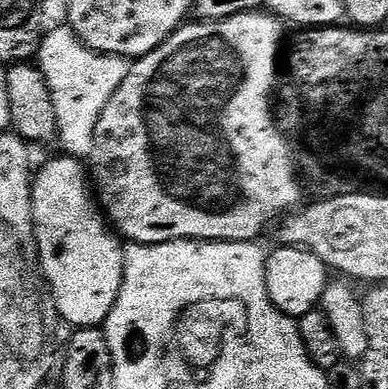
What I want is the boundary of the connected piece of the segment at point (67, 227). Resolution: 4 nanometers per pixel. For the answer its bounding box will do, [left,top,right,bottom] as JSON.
[32,157,124,329]

